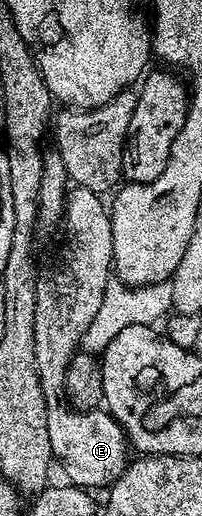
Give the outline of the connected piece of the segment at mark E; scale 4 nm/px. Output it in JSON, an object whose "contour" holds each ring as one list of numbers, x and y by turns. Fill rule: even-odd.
{"contour":[[71,188,66,194,66,212,62,214,60,230,66,238,58,253,58,262,41,270,36,283,36,367,40,371,40,391,44,391,44,403,48,415,48,443,55,462,62,464,65,480,87,491,95,491,103,485,109,487,126,470,128,438,122,424,105,408,76,409,64,400,66,396,66,368,75,353,79,352,82,336,88,331,105,297,104,288,112,281,114,248,112,247,112,223,107,202,99,194,87,189]]}

